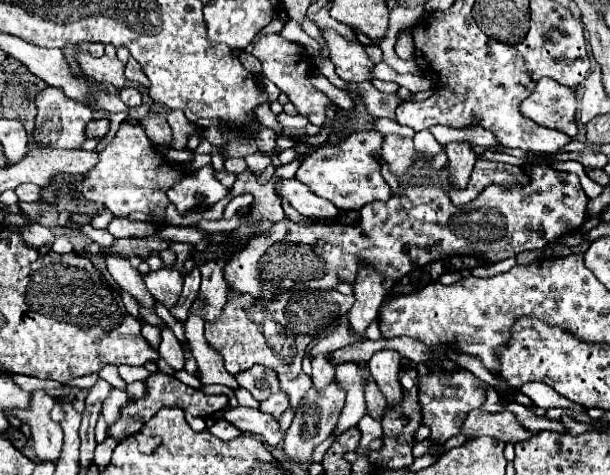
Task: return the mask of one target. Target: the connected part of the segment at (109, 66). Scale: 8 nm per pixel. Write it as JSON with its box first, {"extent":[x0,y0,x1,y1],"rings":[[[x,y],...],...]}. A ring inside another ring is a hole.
{"extent":[77,49,127,89],"rings":[[[81,49],[79,55],[77,55],[77,61],[81,65],[81,69],[95,77],[97,81],[103,81],[103,83],[109,83],[117,89],[123,89],[127,85],[127,79],[123,75],[123,63],[119,59],[109,59],[107,55],[95,59],[89,55],[87,49]]]}

